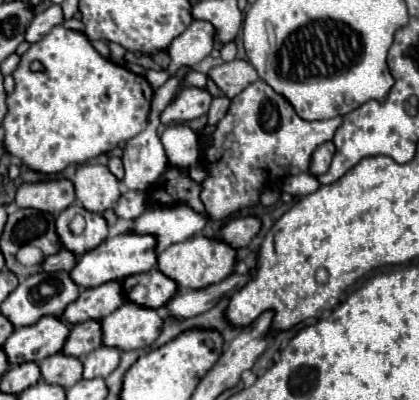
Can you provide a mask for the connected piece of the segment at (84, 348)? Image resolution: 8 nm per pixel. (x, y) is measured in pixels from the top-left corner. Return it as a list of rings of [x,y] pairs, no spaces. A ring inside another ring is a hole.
[[[82,322],[78,326],[70,328],[70,334],[64,342],[62,354],[74,356],[74,358],[84,358],[90,354],[90,350],[96,350],[100,342],[100,324],[98,322]]]

